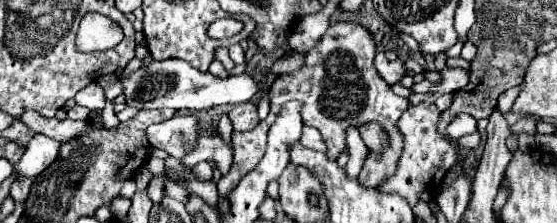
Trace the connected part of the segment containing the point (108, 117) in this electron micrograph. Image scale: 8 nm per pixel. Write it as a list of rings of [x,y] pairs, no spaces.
[[[107,100],[104,109],[102,110],[101,118],[103,120],[103,124],[107,126],[107,128],[113,128],[119,124],[119,121],[114,112],[114,102]]]

